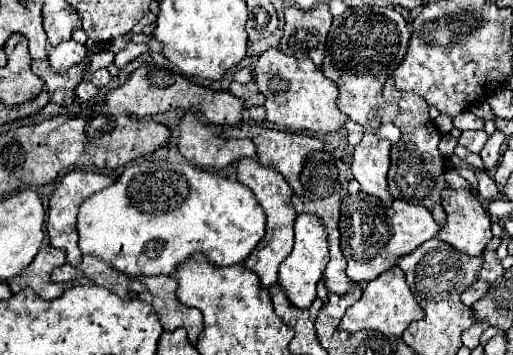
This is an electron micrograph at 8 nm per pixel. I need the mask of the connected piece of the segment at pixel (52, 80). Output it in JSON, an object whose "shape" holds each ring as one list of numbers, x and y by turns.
{"shape":[[37,60,31,64,31,70,45,82,49,92,49,102,59,106,71,106,75,100,73,90,83,80,83,64,71,68,63,76,59,76,53,68,49,68,47,60]]}

